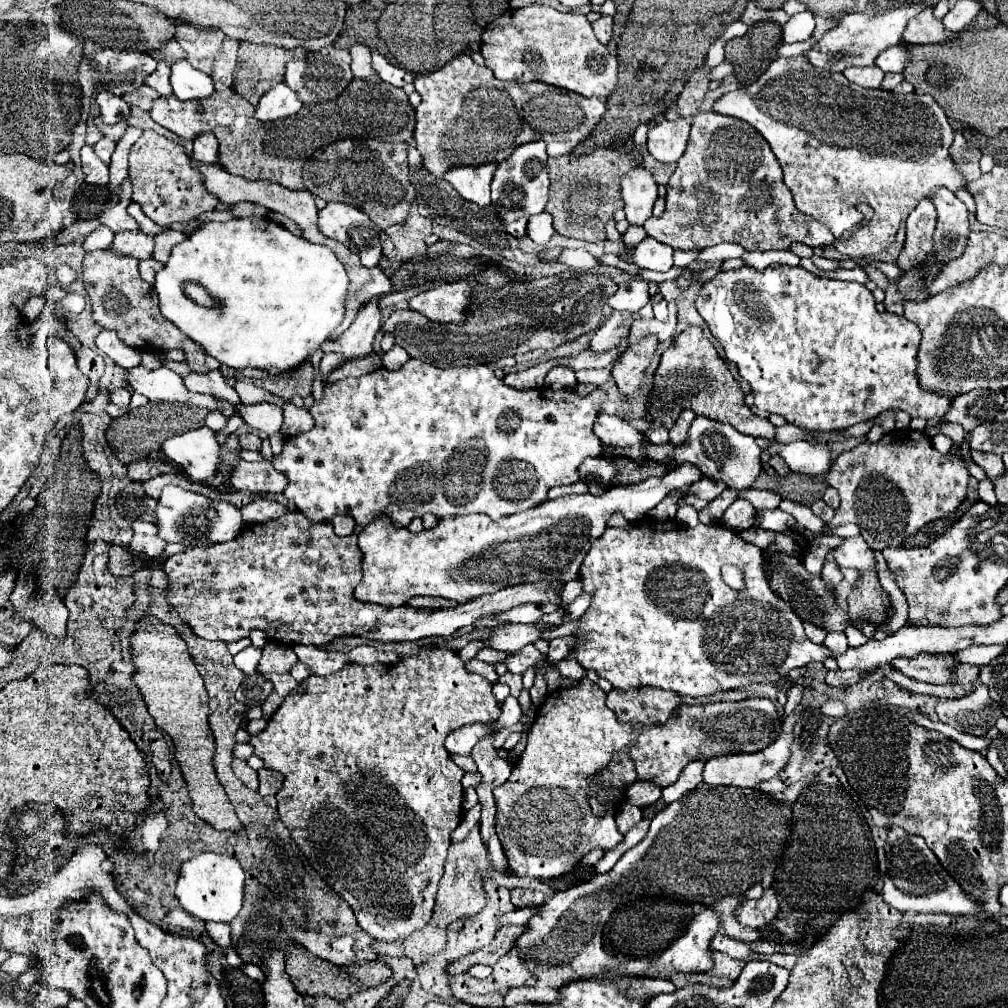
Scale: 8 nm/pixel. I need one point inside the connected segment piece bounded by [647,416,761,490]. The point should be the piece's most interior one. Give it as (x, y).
(722, 453)

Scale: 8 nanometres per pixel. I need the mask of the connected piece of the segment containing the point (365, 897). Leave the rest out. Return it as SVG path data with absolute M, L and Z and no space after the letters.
M427 648L421 650L415 656L409 656L407 660L401 660L397 664L357 664L349 662L341 670L329 674L329 676L309 676L305 682L301 682L305 688L305 694L301 696L285 696L283 706L271 716L267 722L267 728L255 736L251 736L251 744L255 746L255 754L263 758L265 768L279 770L283 774L283 788L275 794L279 806L279 816L281 822L289 828L291 838L299 846L299 850L305 854L309 860L311 868L353 908L359 926L371 934L377 940L397 940L413 930L425 926L431 920L431 912L435 906L435 892L437 884L443 876L443 862L447 856L447 848L451 844L449 836L451 832L459 826L463 818L463 770L451 760L451 754L445 748L445 738L467 724L477 724L477 722L493 722L501 714L501 706L491 694L493 684L483 680L479 674L471 674L465 670L465 662L459 658L455 650L449 648Z

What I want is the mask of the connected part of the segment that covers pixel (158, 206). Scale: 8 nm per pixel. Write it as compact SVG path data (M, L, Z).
M145 130L129 152L129 176L133 182L133 202L141 204L143 212L159 226L191 222L201 212L217 206L217 198L205 190L201 174L189 162L183 146L151 130Z

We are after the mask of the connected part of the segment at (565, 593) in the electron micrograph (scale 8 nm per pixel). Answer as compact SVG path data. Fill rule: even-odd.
M578 576L576 580L567 582L563 586L562 590L562 606L565 606L571 603L577 596L579 596L582 592L582 582L580 577Z

